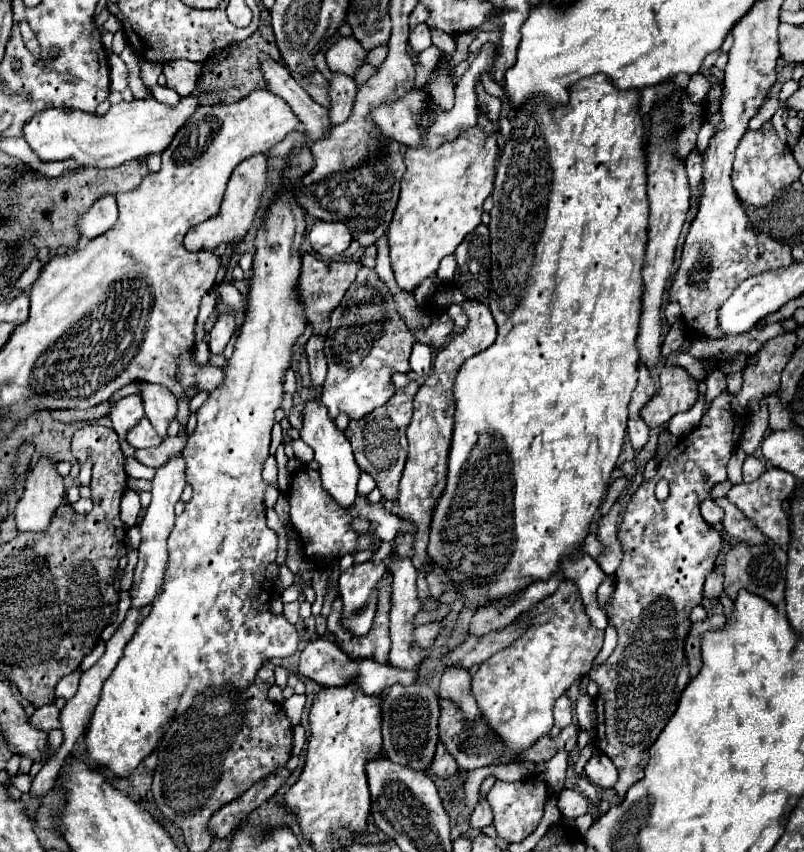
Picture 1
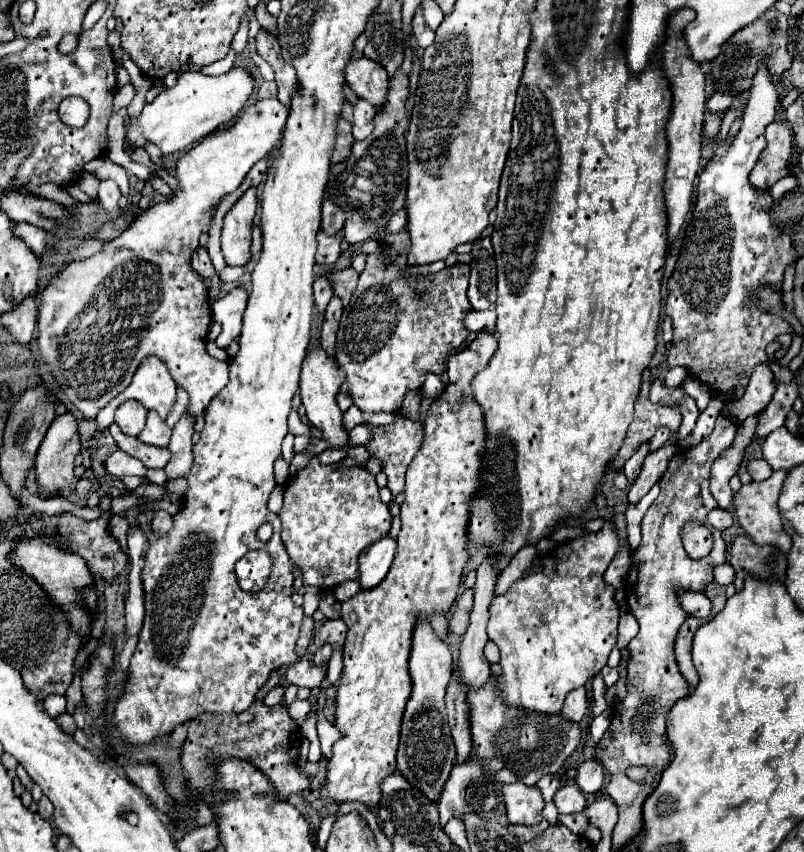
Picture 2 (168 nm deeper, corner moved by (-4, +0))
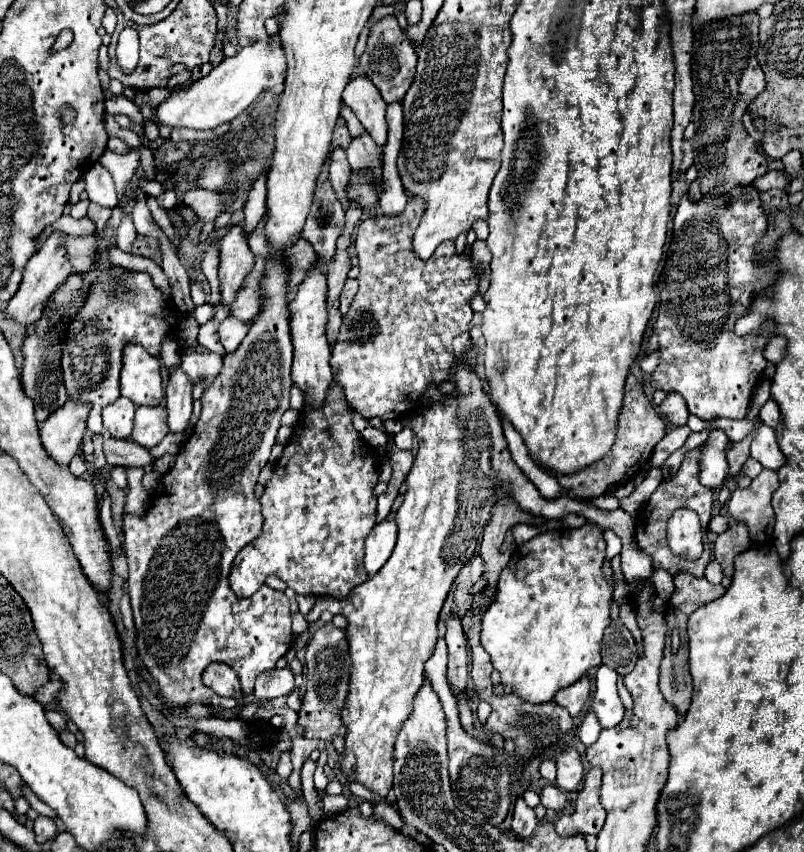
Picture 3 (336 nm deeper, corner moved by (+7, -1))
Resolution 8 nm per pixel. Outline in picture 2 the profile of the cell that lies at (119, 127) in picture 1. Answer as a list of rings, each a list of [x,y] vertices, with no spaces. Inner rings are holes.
[[[234,66],[222,76],[206,76],[202,72],[180,72],[174,88],[164,88],[154,102],[146,104],[140,118],[130,118],[126,144],[130,150],[144,148],[148,142],[156,144],[164,154],[174,154],[206,134],[230,122],[250,98],[256,82],[246,66]]]

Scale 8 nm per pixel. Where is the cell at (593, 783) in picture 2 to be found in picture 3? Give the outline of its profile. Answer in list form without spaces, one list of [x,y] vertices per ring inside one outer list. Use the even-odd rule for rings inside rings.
[[[569,749],[569,751],[563,751],[559,757],[557,757],[557,785],[563,789],[563,791],[577,791],[583,783],[583,765],[581,765],[581,759],[579,759],[579,753],[575,749]]]

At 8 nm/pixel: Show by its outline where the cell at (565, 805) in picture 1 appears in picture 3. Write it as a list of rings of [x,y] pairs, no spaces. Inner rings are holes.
[[[547,785],[543,791],[541,791],[541,803],[545,809],[553,809],[553,811],[563,811],[567,807],[567,795],[557,789],[555,785]]]

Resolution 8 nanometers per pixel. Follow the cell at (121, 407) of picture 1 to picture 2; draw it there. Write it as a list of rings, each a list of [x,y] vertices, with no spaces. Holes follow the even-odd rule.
[[[128,400],[116,410],[116,424],[120,426],[120,430],[124,434],[138,436],[144,430],[146,414],[148,414],[148,410],[140,402]]]

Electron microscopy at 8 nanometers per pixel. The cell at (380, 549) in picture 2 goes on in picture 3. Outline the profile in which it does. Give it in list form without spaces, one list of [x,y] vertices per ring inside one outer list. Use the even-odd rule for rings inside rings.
[[[381,521],[373,527],[365,541],[365,559],[363,567],[367,575],[375,575],[389,559],[397,541],[397,525],[395,521]]]

